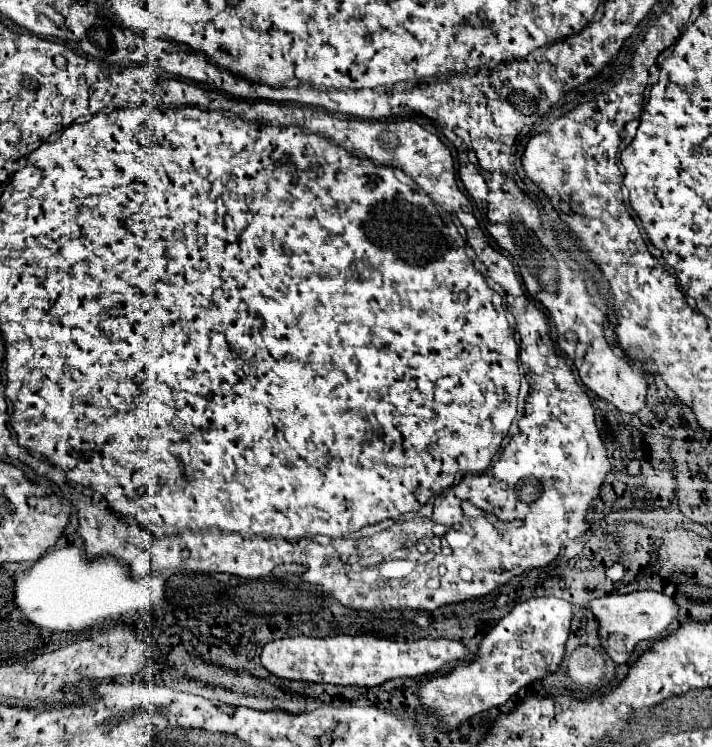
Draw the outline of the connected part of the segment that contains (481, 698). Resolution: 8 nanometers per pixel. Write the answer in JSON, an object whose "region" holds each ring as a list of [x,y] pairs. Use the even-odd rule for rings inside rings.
{"region":[[[543,596],[517,604],[483,638],[479,652],[469,666],[457,666],[447,676],[437,676],[421,684],[419,696],[423,706],[439,716],[443,730],[451,730],[477,712],[505,704],[519,692],[519,688],[541,680],[559,668],[565,654],[571,618],[571,606],[563,598]]]}

